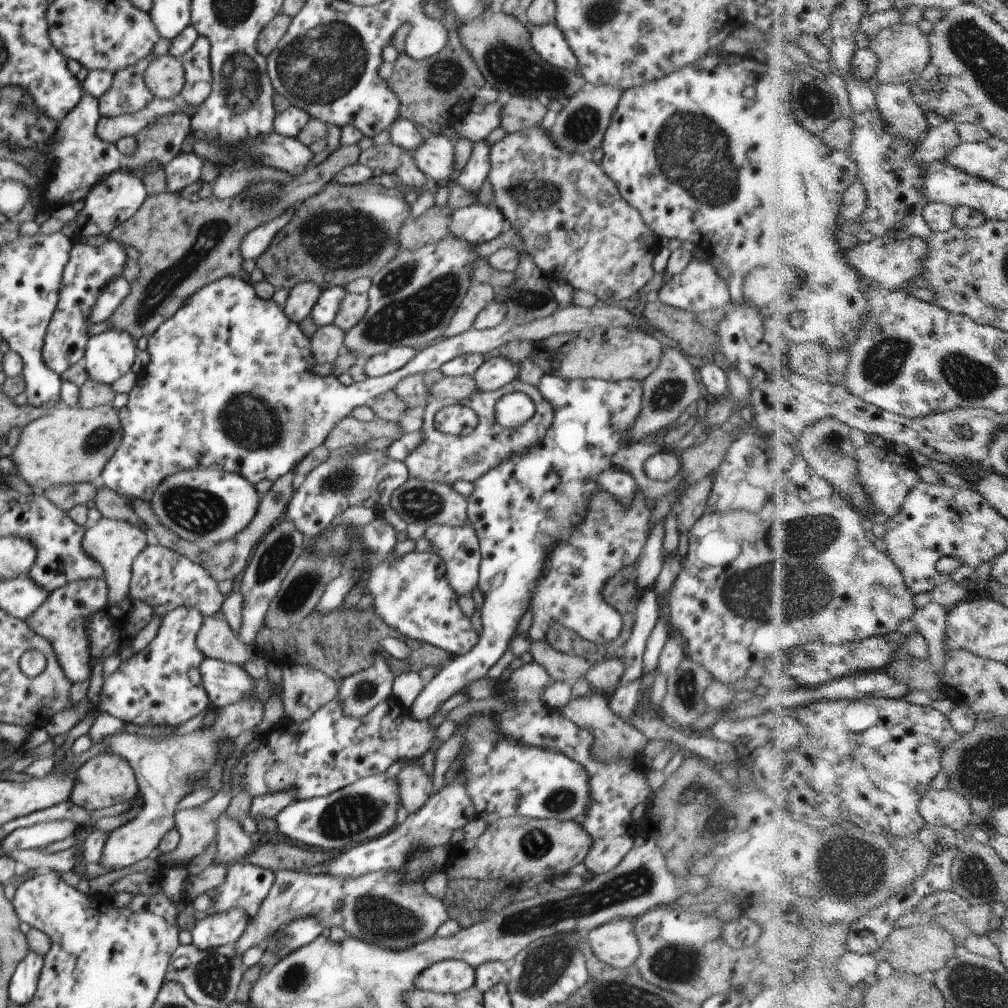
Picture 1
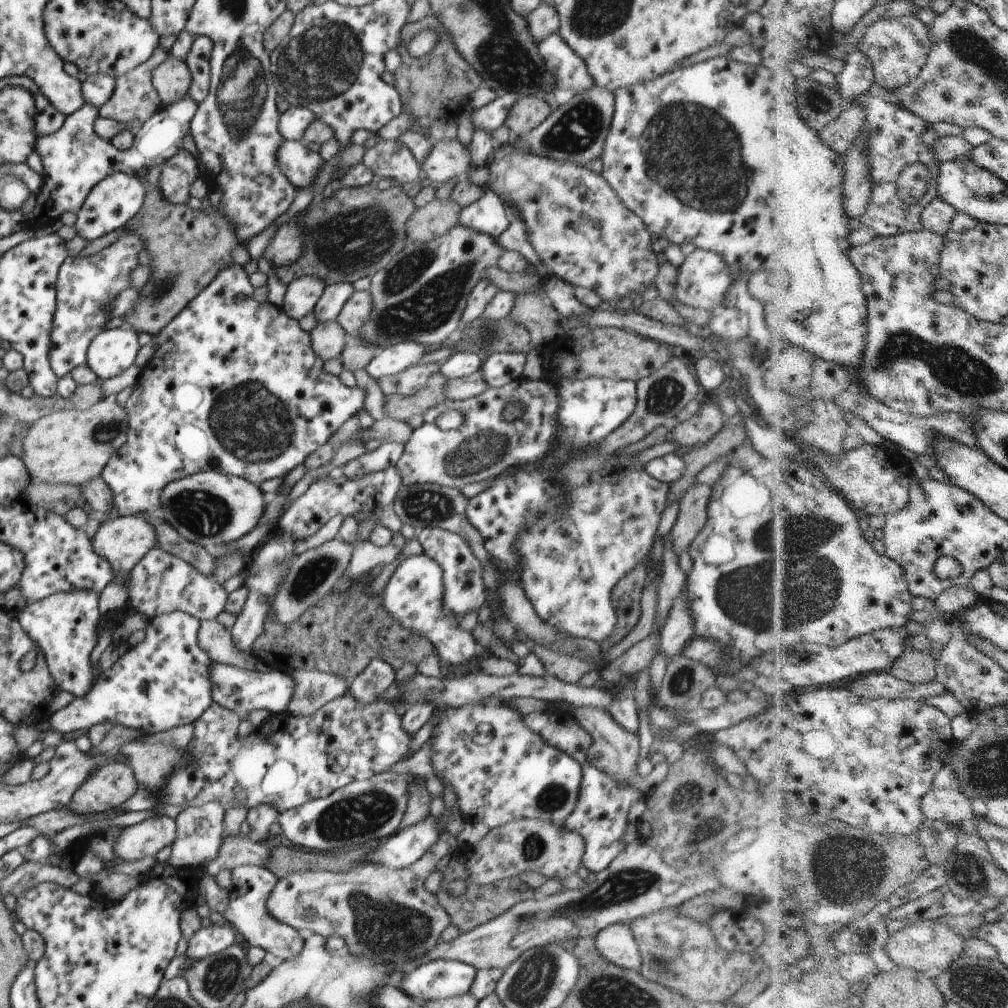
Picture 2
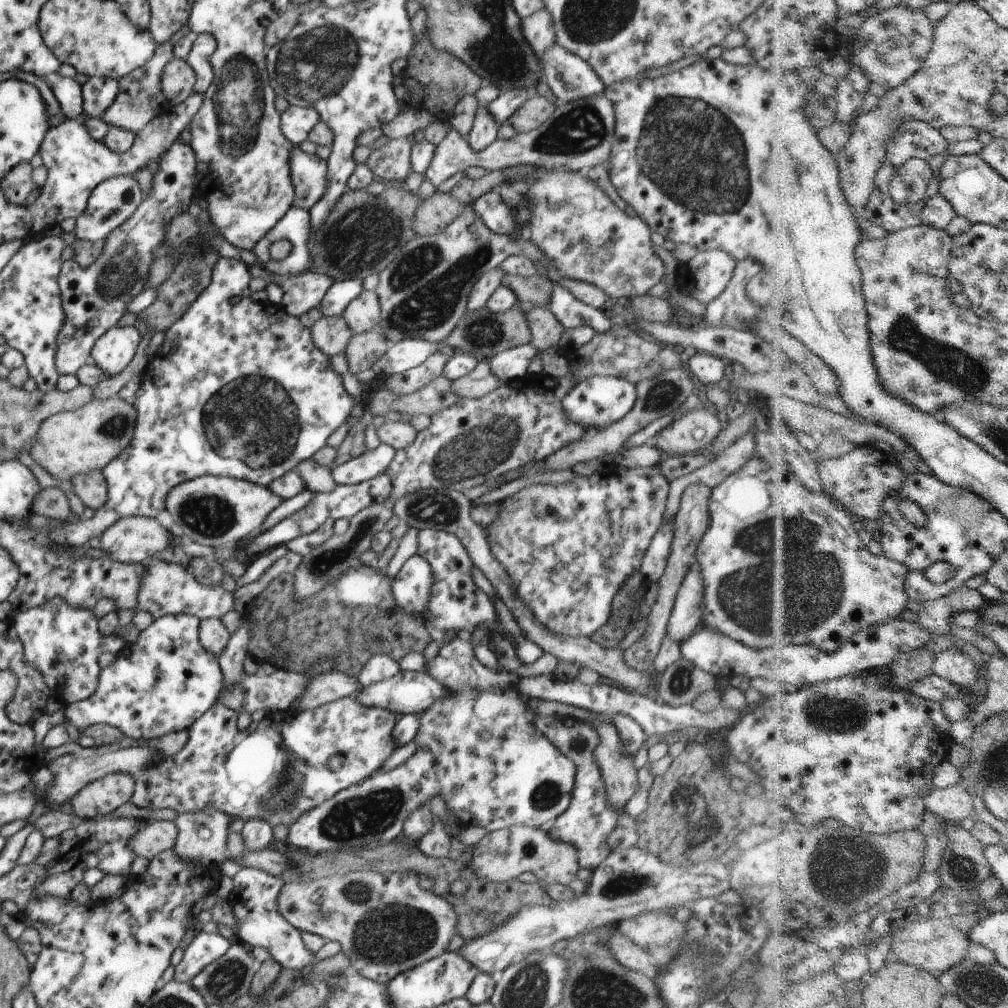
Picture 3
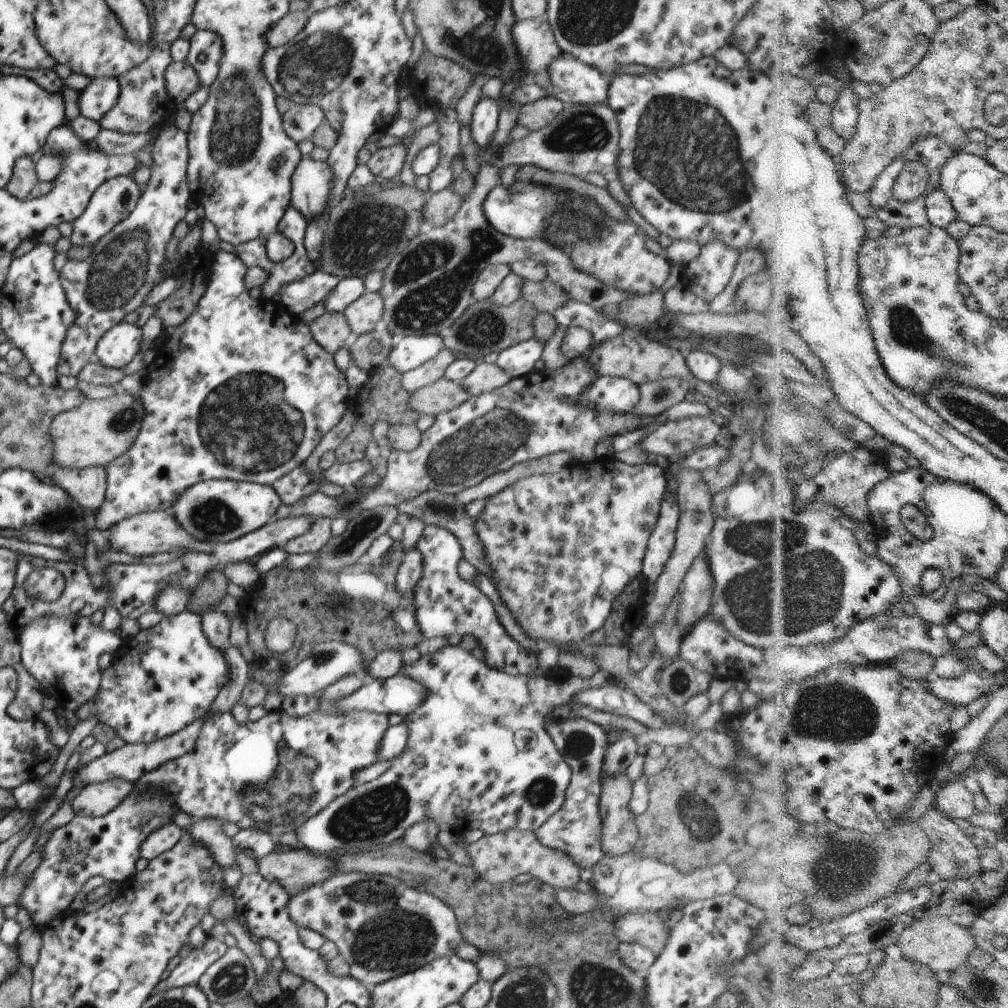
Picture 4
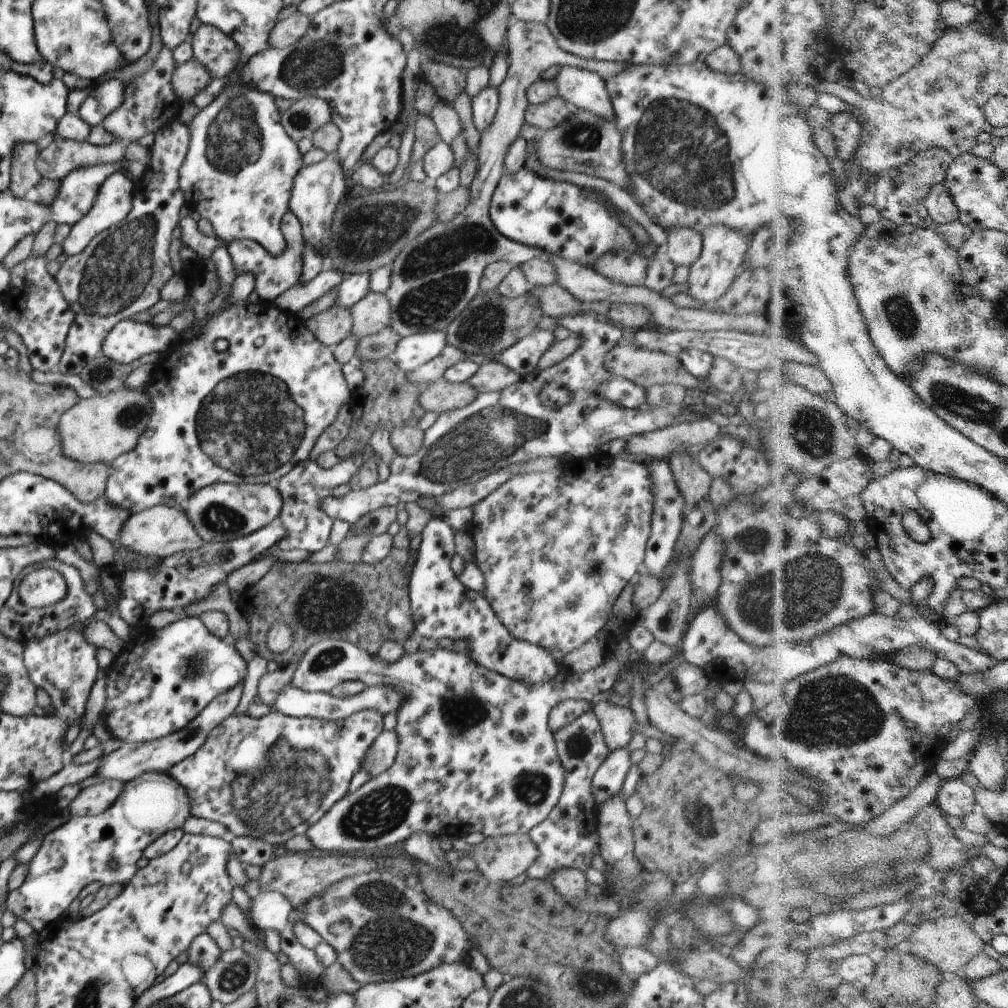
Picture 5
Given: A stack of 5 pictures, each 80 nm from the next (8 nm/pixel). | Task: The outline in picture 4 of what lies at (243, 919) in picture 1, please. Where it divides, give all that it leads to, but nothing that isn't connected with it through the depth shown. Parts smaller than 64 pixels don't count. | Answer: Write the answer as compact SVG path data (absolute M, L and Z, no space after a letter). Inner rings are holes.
M208 936L207 942L200 949L192 950L186 958L182 959L166 981L162 980L153 989L153 993L197 985L200 976L226 952L227 946L223 938L216 939Z

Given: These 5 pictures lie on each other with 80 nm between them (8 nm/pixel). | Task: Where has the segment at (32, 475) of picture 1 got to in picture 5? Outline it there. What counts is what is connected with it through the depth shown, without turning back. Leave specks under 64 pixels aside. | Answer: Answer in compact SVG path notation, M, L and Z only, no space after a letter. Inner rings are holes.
M121 387L108 395L80 399L80 402L60 416L57 425L64 458L70 458L80 464L111 464L122 454L134 450L138 438L146 430L150 412L152 404L145 390Z

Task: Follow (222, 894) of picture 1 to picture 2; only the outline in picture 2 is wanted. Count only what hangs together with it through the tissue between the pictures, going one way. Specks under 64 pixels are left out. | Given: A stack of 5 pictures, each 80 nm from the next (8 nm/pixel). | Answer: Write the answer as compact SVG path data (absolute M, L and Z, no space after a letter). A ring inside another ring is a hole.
M256 864L241 865L231 872L232 890L230 890L228 905L222 913L223 916L236 926L240 936L250 946L263 948L266 952L278 956L283 962L296 958L304 947L305 940L302 933L282 922L276 922L276 918L268 914L268 906L266 906L270 892L279 879L268 868Z

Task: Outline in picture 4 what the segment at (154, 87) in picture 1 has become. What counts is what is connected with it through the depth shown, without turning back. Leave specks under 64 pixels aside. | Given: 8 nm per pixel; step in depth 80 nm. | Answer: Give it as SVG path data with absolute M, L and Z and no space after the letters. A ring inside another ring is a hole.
M173 61L164 74L168 99L178 103L184 102L200 88L200 80L196 70L188 62Z

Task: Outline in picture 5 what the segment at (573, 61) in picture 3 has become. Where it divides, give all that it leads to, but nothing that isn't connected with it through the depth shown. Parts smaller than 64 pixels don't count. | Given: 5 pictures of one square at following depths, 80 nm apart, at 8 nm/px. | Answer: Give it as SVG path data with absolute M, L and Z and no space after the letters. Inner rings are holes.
M560 66L554 82L558 97L572 108L592 112L604 120L615 120L604 81L596 72L578 66Z

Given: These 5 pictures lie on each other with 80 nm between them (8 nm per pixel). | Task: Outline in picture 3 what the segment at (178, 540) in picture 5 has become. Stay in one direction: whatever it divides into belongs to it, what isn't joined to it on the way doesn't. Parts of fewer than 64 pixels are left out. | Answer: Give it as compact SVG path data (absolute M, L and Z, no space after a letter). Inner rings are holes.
M128 516L102 532L100 550L106 558L124 564L145 563L172 544L175 530L164 528L157 518Z

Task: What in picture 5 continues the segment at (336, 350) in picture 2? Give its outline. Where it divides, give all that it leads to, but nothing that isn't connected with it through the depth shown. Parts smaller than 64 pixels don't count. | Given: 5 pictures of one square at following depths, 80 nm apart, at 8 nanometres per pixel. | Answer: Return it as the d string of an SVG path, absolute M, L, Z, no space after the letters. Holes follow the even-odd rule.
M332 306L325 312L302 322L302 325L324 346L333 349L351 332L353 320L350 307Z

